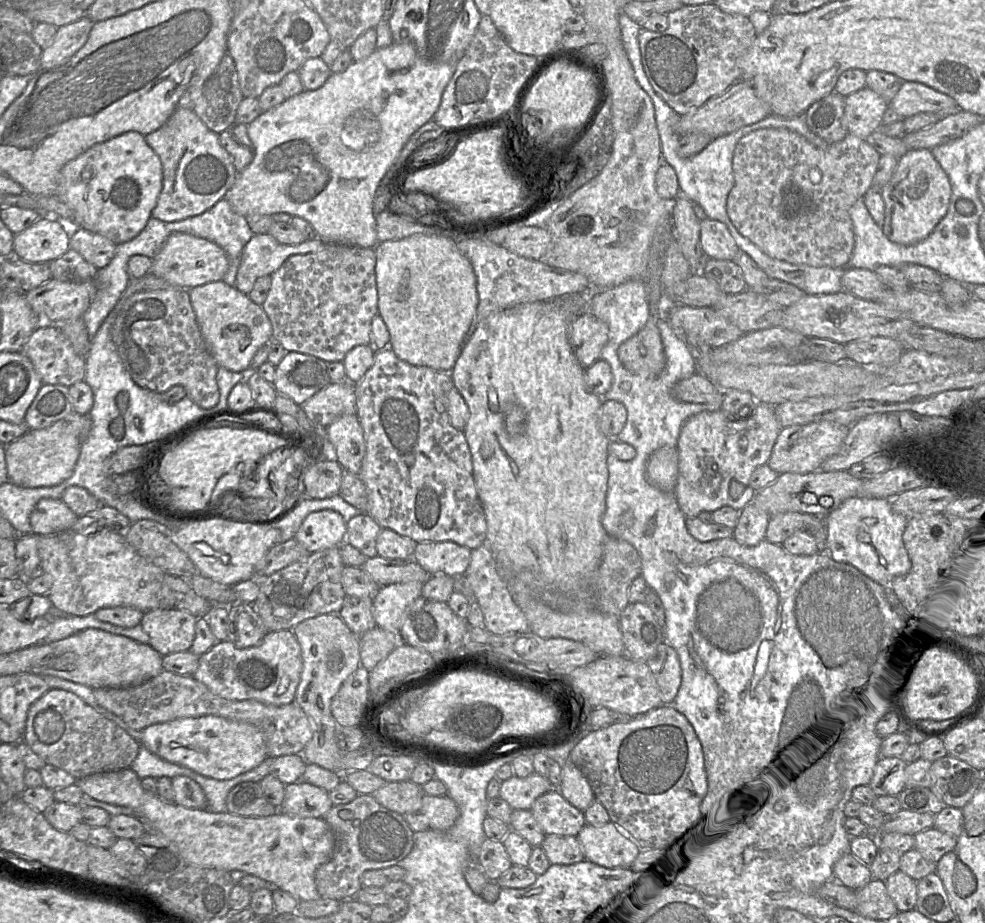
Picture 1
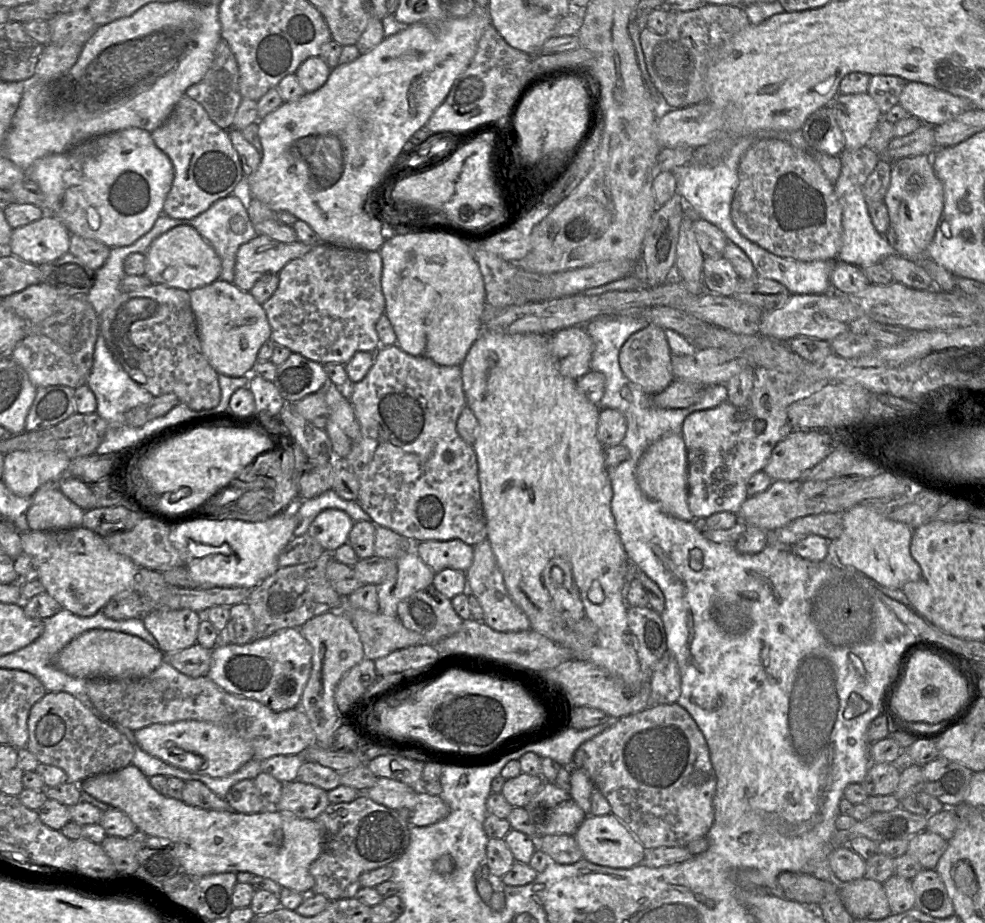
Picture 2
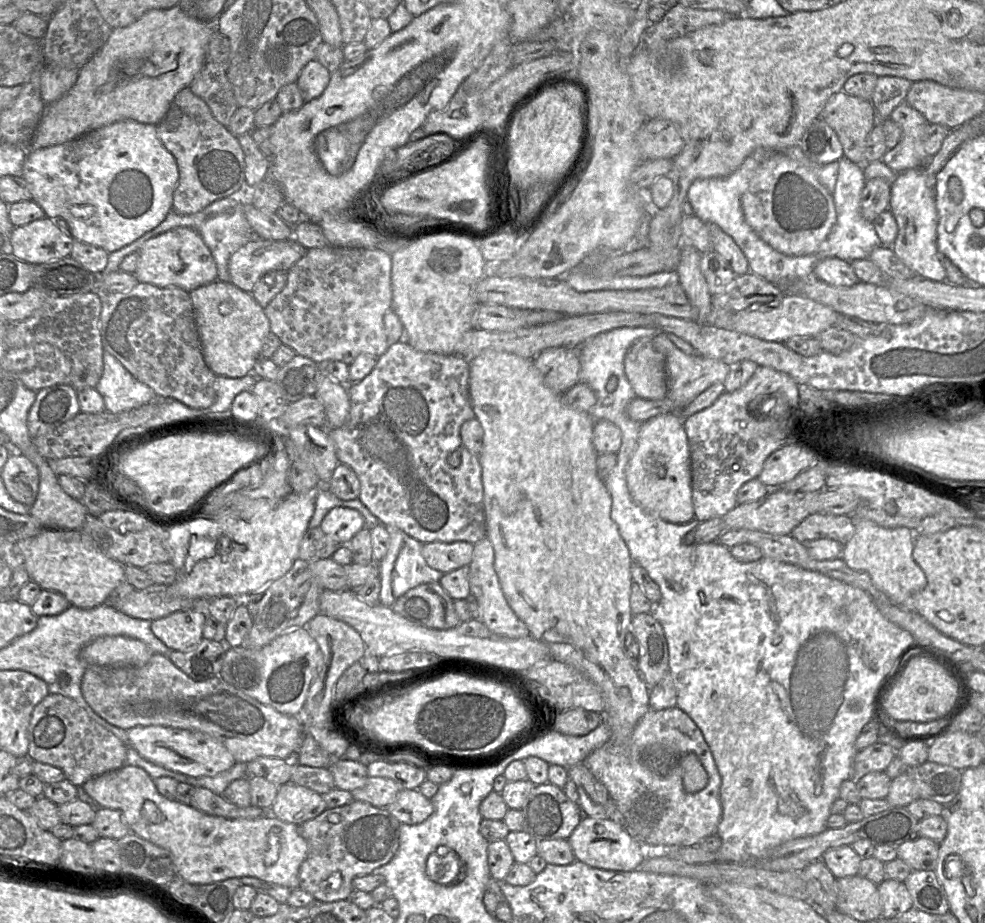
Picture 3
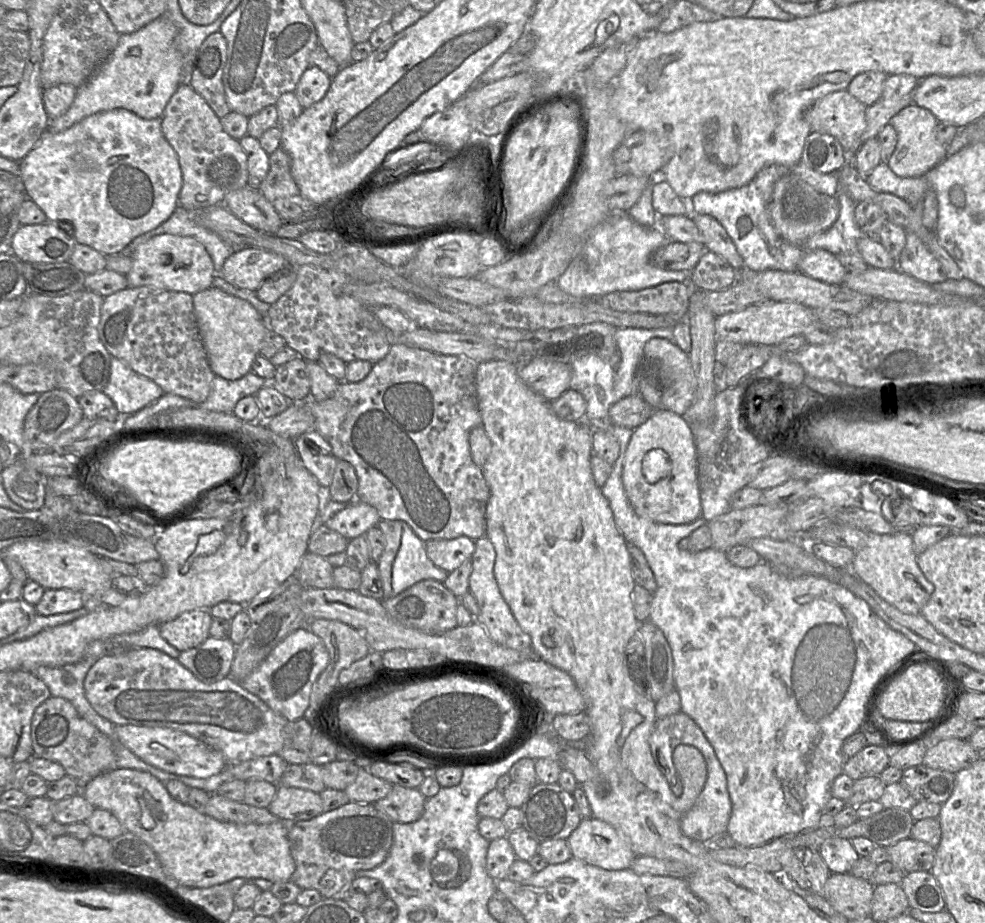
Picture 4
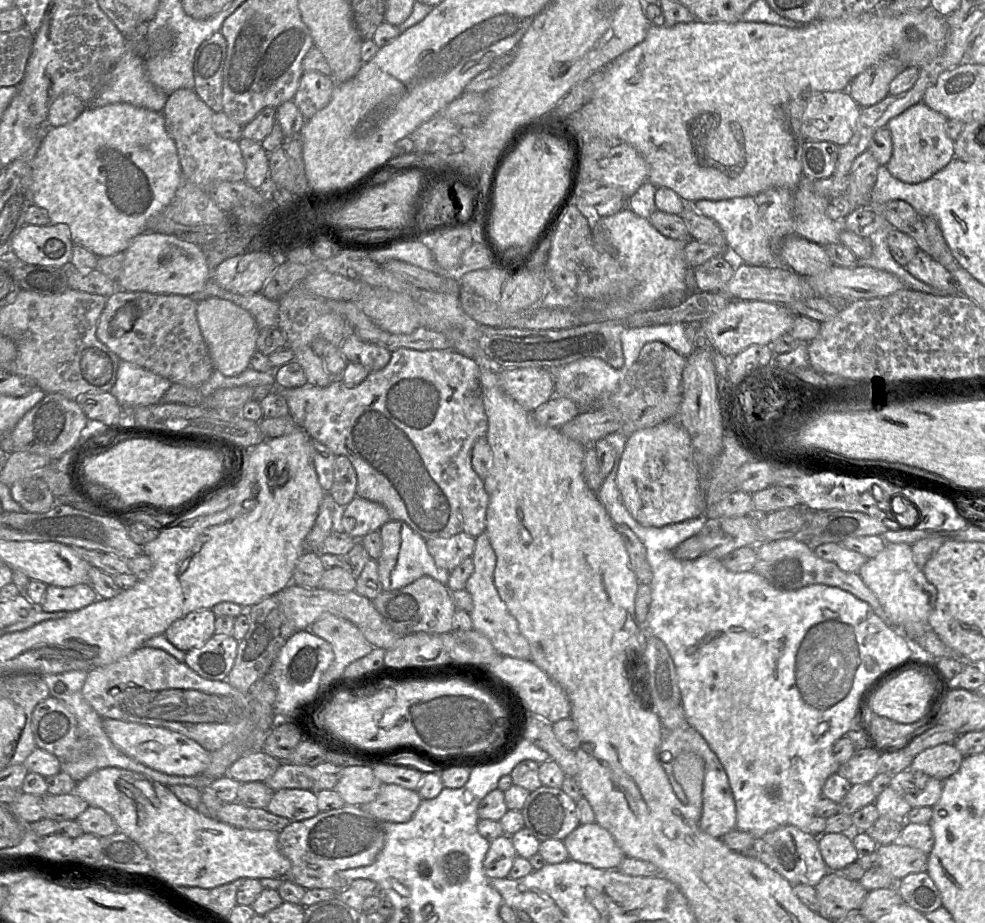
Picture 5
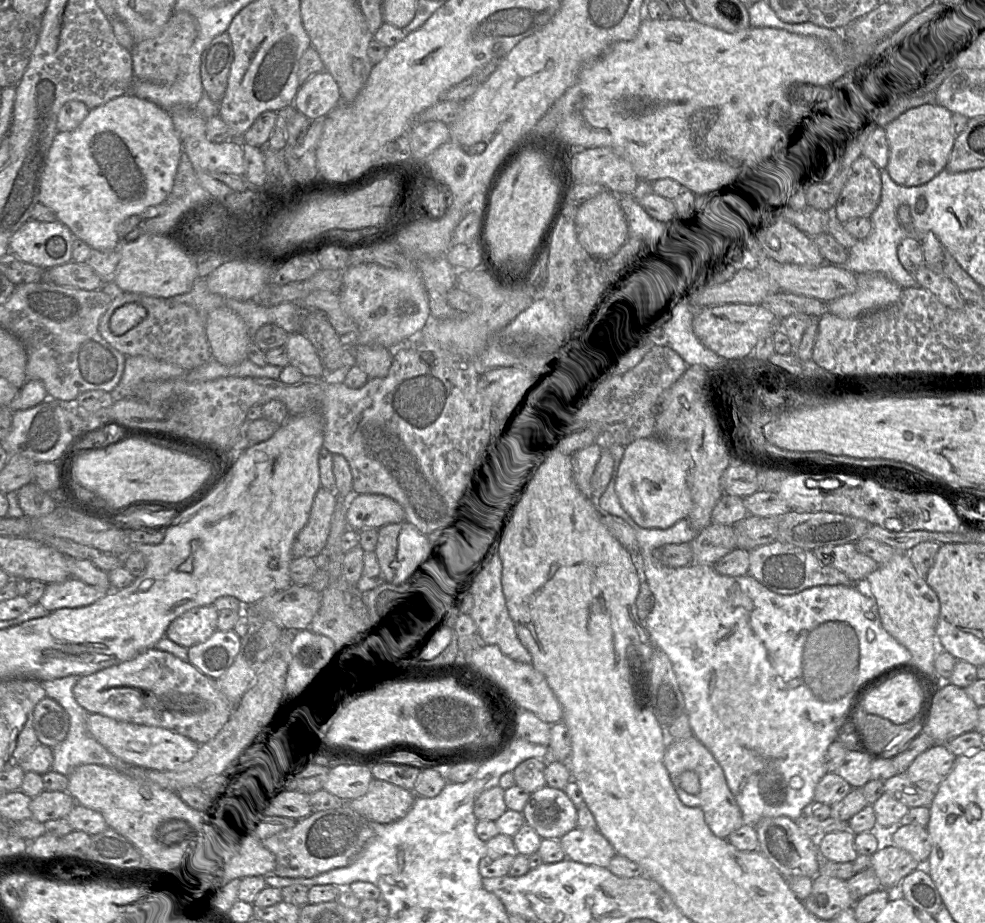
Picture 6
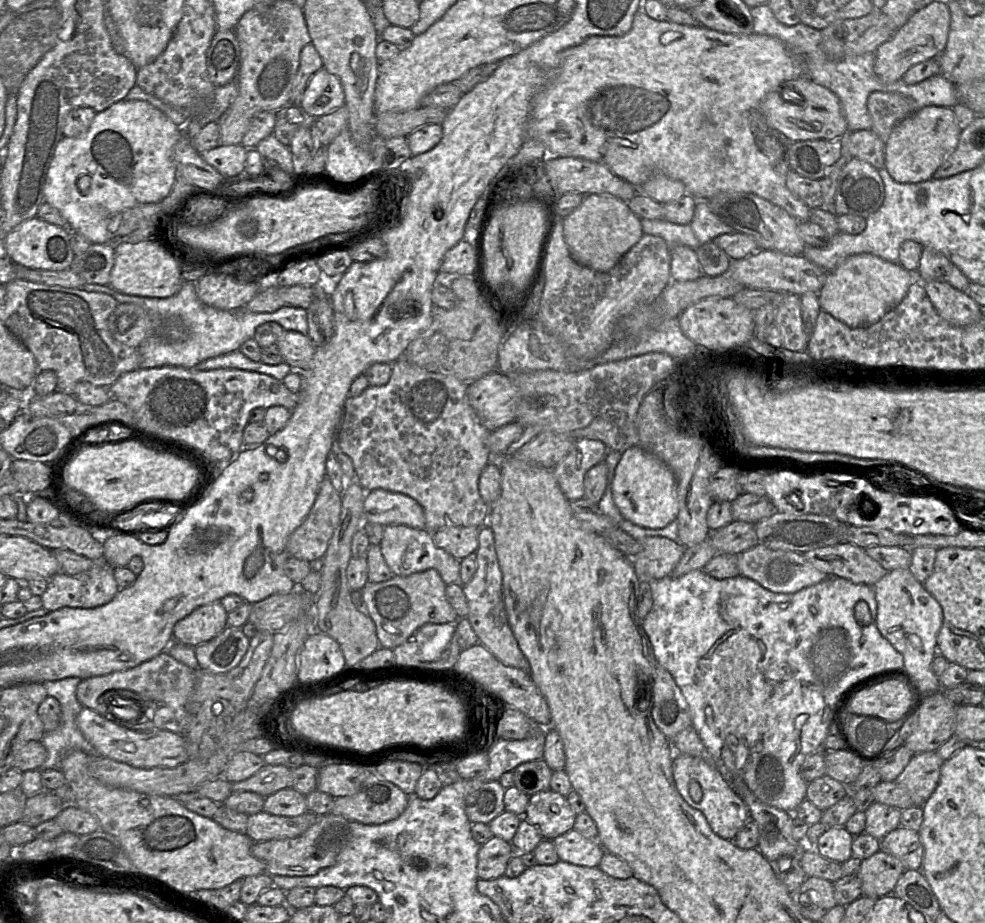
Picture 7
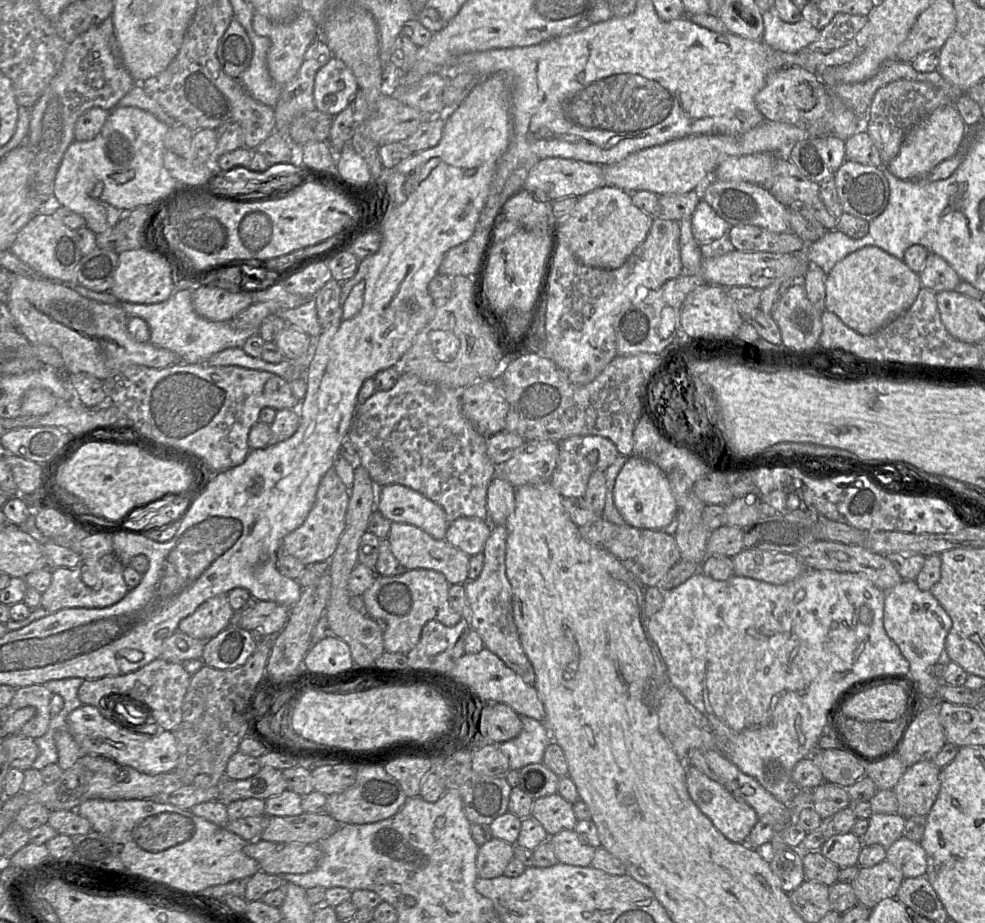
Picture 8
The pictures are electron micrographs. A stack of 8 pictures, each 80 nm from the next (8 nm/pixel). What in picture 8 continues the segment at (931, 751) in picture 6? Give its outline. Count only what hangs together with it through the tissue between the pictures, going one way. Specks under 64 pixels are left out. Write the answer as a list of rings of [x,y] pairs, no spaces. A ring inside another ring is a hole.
[[[932,760],[907,767],[892,789],[898,802],[896,813],[905,819],[926,817],[940,790],[940,770]]]

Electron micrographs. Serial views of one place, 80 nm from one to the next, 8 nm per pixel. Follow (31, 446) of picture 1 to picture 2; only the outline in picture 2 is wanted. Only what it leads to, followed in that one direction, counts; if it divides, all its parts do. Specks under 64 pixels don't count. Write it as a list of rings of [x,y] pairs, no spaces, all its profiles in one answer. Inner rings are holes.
[[[13,451],[4,457],[2,480],[14,494],[32,497],[41,485],[64,479],[70,462],[64,453]]]

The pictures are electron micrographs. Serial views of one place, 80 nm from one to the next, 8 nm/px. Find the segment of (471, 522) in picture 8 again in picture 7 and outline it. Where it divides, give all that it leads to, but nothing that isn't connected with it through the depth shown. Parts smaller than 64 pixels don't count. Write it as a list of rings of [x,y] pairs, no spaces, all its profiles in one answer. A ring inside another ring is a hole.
[[[446,526],[432,533],[434,544],[458,560],[462,560],[478,547],[477,527]]]

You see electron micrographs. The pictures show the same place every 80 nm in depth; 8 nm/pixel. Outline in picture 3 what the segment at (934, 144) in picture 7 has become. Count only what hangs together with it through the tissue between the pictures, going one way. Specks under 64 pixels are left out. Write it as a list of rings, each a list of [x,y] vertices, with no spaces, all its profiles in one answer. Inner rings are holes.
[[[902,103],[888,118],[902,128],[903,136],[894,148],[884,154],[881,161],[896,173],[924,167],[930,159],[923,142],[928,125],[925,117],[907,103]]]

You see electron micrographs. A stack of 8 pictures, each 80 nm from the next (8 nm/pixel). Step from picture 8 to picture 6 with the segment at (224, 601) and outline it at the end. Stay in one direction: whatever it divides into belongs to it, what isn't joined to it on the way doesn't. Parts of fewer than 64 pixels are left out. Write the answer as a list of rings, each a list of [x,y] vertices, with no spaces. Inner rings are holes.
[[[213,604],[195,607],[174,619],[165,636],[185,648],[204,643],[217,631],[218,615]]]

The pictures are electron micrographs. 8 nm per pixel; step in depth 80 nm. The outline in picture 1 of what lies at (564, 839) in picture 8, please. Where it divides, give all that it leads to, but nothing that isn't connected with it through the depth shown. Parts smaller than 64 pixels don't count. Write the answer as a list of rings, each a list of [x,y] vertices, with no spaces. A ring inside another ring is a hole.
[[[611,821],[600,827],[594,827],[586,823],[578,833],[577,839],[586,860],[607,868],[629,867],[641,850],[634,840],[629,838]]]

